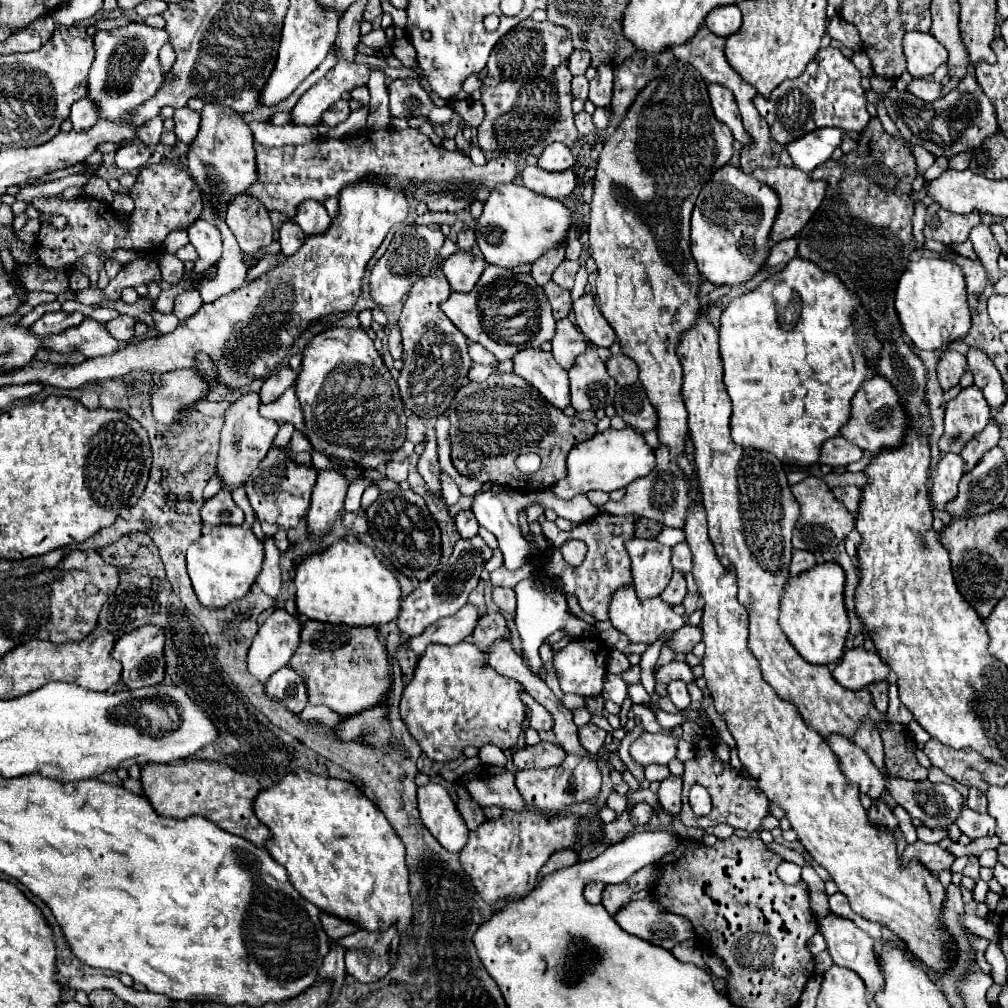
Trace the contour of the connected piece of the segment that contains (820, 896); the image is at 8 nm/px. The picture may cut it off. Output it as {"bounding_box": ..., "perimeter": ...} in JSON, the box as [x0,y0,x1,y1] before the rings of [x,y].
{"bounding_box":[810,891,830,919],"perimeter":[[[812,891],[810,893],[810,907],[818,919],[822,919],[830,909],[828,909],[828,895],[822,891]]]}

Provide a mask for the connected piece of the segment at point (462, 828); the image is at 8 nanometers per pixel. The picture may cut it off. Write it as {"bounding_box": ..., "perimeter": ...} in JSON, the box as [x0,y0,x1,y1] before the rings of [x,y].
{"bounding_box":[418,783,468,853],"perimeter":[[[436,783],[418,789],[418,809],[424,827],[450,853],[460,853],[468,843],[468,827],[450,793]]]}

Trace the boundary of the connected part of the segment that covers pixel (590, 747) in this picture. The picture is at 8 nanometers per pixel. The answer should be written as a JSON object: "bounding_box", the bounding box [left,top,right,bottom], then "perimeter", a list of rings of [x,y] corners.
{"bounding_box":[580,723,606,755],"perimeter":[[[588,723],[588,725],[580,727],[580,743],[586,751],[596,755],[598,749],[604,745],[604,741],[606,741],[606,731],[596,727],[594,723]]]}

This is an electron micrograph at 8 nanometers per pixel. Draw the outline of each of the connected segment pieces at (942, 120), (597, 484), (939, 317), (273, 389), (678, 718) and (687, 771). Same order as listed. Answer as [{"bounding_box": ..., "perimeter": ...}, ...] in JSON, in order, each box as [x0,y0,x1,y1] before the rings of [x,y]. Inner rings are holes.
[{"bounding_box":[884,73,998,157],"perimeter":[[[968,73],[968,77],[964,77],[964,81],[956,89],[952,89],[946,97],[936,99],[934,103],[926,103],[918,97],[912,97],[912,93],[908,91],[896,89],[890,89],[884,103],[890,119],[896,123],[902,137],[910,143],[922,145],[934,157],[952,157],[964,151],[978,149],[986,141],[986,137],[998,131],[996,111],[992,109],[988,97],[984,97],[974,73]]]},{"bounding_box":[552,429,656,499],"perimeter":[[[608,429],[604,433],[596,433],[594,437],[590,437],[588,441],[572,447],[572,451],[568,453],[568,477],[564,477],[562,481],[556,481],[552,485],[552,491],[556,493],[556,497],[560,499],[572,499],[574,495],[582,495],[588,493],[592,489],[600,489],[600,491],[616,491],[626,487],[628,483],[632,483],[638,477],[648,475],[652,469],[656,467],[656,457],[654,451],[646,445],[644,437],[636,431],[628,429]]]},{"bounding_box":[894,257,972,351],"perimeter":[[[924,257],[918,261],[910,261],[908,269],[898,281],[894,305],[906,335],[918,349],[924,351],[944,349],[948,343],[966,337],[972,327],[964,273],[954,261]]]},{"bounding_box":[260,365,298,403],"perimeter":[[[288,365],[280,367],[274,375],[264,379],[262,389],[260,389],[260,403],[272,403],[276,401],[290,385],[294,385],[298,373],[292,371]]]},{"bounding_box":[656,711,686,727],"perimeter":[[[664,711],[656,713],[656,719],[664,727],[668,727],[668,725],[682,725],[686,721],[686,717],[682,713],[664,713]]]},{"bounding_box":[680,735,770,831],"perimeter":[[[700,735],[696,741],[694,741],[694,757],[684,761],[684,775],[682,775],[682,781],[684,781],[684,791],[682,791],[682,811],[680,811],[680,821],[686,825],[686,827],[700,827],[700,829],[710,829],[710,827],[716,827],[720,823],[728,823],[736,829],[746,829],[746,831],[756,831],[762,827],[762,819],[766,815],[770,815],[770,801],[768,797],[760,791],[758,783],[754,781],[754,777],[750,777],[748,773],[744,771],[738,771],[734,767],[730,767],[730,763],[724,763],[720,761],[720,757],[716,755],[716,739],[714,737],[708,737],[708,735]],[[698,783],[702,787],[708,789],[710,797],[712,797],[712,811],[710,815],[706,817],[698,817],[690,803],[688,803],[688,791],[690,787]]]}]

